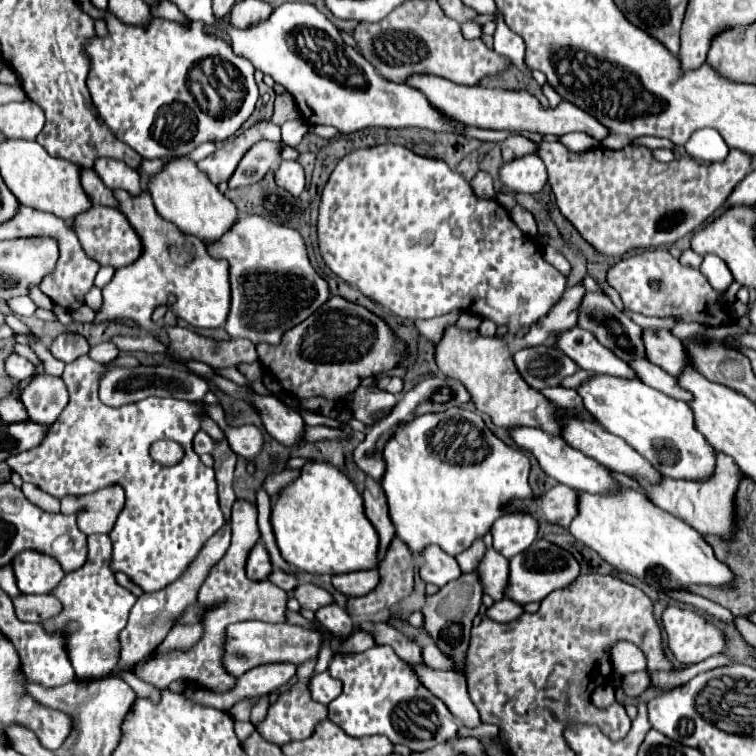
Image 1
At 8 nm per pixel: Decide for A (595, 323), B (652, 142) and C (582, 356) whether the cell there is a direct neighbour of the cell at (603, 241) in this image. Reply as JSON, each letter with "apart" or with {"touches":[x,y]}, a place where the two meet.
{"A":"apart","B":{"touches":[642,145]},"C":"apart"}

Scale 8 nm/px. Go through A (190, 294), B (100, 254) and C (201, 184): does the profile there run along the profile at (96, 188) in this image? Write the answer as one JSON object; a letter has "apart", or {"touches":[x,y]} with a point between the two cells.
{"A":{"touches":[115,198]},"B":{"touches":[104,205]},"C":"apart"}

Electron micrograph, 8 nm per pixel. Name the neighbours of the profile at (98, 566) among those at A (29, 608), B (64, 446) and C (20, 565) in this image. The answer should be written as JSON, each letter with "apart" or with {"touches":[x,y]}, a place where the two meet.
{"A":{"touches":[61,608]},"B":{"touches":[111,553]},"C":{"touches":[58,583]}}

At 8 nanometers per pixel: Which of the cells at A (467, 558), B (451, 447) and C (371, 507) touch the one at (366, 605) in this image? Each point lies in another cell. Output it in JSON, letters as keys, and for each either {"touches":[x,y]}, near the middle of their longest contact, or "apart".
{"A":"apart","B":{"touches":[406,544]},"C":{"touches":[387,548]}}

